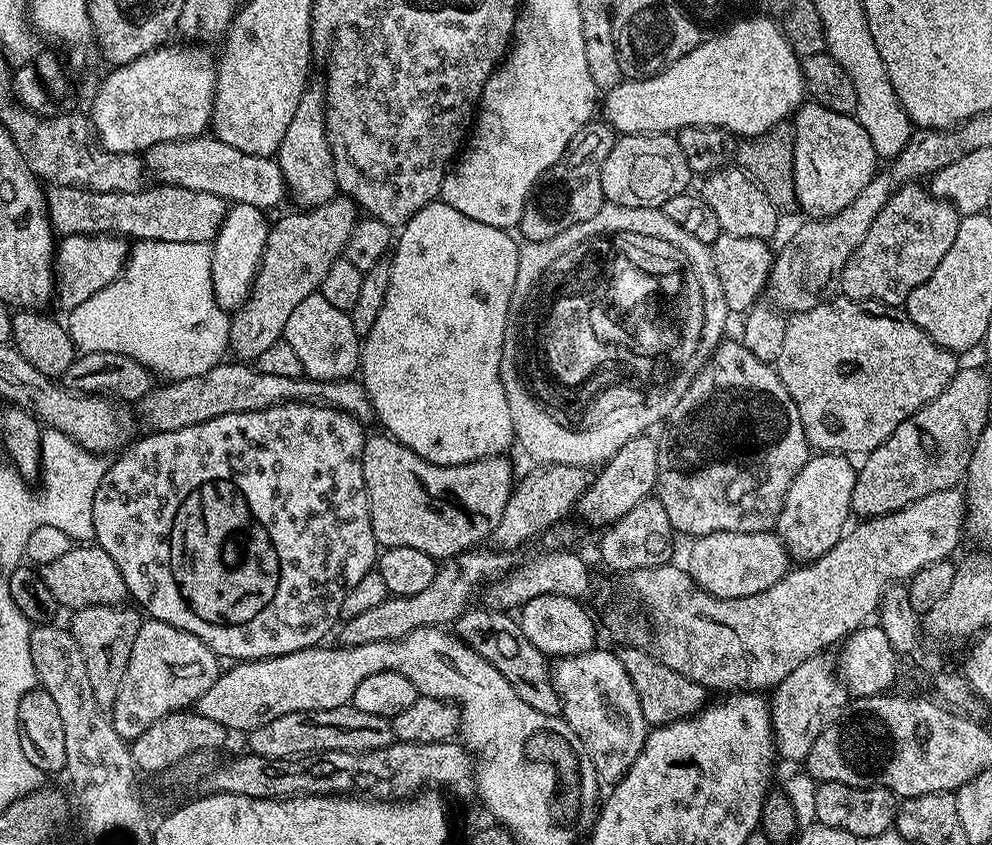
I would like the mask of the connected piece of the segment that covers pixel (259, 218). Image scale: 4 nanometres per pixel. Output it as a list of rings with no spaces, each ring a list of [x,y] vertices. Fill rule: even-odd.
[[[250,203],[231,205],[212,243],[211,278],[215,298],[224,311],[232,312],[240,308],[252,291],[252,283],[265,252],[266,238],[270,231],[265,211]]]

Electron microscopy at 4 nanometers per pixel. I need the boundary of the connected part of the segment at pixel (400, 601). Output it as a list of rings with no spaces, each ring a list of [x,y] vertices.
[[[484,550],[462,552],[459,556],[441,563],[437,567],[434,582],[430,582],[430,586],[426,586],[426,590],[420,591],[419,594],[414,594],[413,596],[392,596],[386,602],[382,602],[382,606],[374,606],[374,610],[366,610],[366,614],[358,614],[358,618],[344,620],[338,628],[338,633],[340,632],[339,643],[353,648],[354,646],[362,646],[362,642],[397,640],[406,634],[410,634],[410,630],[414,630],[415,628],[439,628],[451,625],[463,612],[468,611],[470,605],[473,603],[472,595],[480,587],[483,589],[485,586],[491,585],[493,582],[501,579],[513,567],[512,560],[508,557],[511,555],[505,554],[503,551],[480,551]]]

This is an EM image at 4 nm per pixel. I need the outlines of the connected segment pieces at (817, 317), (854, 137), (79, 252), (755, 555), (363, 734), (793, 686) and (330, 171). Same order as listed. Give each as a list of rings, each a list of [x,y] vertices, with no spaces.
[[[837,294],[810,310],[787,317],[782,350],[774,367],[782,378],[782,386],[786,386],[790,398],[794,398],[794,406],[798,406],[798,418],[802,418],[809,449],[820,454],[867,454],[882,446],[906,418],[950,386],[958,371],[956,360],[957,353],[935,344],[903,307],[873,300],[850,300]]]
[[[815,102],[801,104],[791,117],[790,124],[794,129],[792,141],[794,142],[794,190],[797,205],[801,209],[804,207],[809,212],[807,215],[812,218],[833,216],[838,214],[838,210],[846,210],[846,206],[850,206],[850,202],[854,202],[854,198],[862,194],[862,190],[876,177],[878,171],[878,157],[870,142],[870,134],[862,130],[855,115],[838,114]]]
[[[111,234],[106,236],[65,236],[56,245],[56,254],[54,257],[54,275],[56,277],[56,286],[54,289],[55,303],[60,303],[64,310],[77,308],[86,298],[94,298],[98,290],[110,286],[124,271],[125,264],[128,263],[128,253],[130,244],[127,239]]]
[[[775,531],[770,532],[715,532],[697,536],[691,541],[687,572],[694,582],[711,596],[746,598],[762,590],[770,590],[790,570],[790,557],[784,542]]]
[[[345,706],[334,710],[282,714],[282,718],[274,718],[274,722],[266,722],[266,726],[258,726],[247,733],[246,740],[247,751],[262,758],[295,758],[314,752],[369,752],[390,746],[394,737],[389,717],[365,714],[362,710]]]
[[[821,654],[806,658],[798,670],[789,674],[775,688],[770,696],[772,709],[772,733],[776,735],[776,751],[788,760],[802,762],[810,754],[810,746],[822,734],[827,724],[831,724],[844,711],[850,700],[850,693],[843,680],[834,671],[834,664]]]
[[[323,87],[305,88],[302,102],[298,102],[298,110],[294,110],[294,119],[290,121],[290,126],[282,137],[278,153],[278,163],[284,175],[287,191],[291,195],[293,192],[304,203],[301,205],[308,208],[316,208],[320,204],[330,202],[338,192],[334,174],[334,158],[326,134],[324,105]]]

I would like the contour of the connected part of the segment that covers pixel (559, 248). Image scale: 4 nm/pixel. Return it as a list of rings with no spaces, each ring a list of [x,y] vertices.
[[[606,202],[600,207],[598,214],[594,214],[594,218],[586,218],[586,222],[570,226],[570,230],[554,238],[521,243],[518,278],[514,282],[514,294],[504,335],[505,346],[502,350],[500,377],[506,390],[506,402],[510,405],[510,418],[514,422],[515,443],[518,448],[520,444],[521,450],[530,459],[536,460],[532,462],[537,465],[569,464],[586,469],[591,469],[592,464],[603,466],[614,454],[618,454],[618,450],[622,450],[622,446],[626,446],[626,442],[630,442],[630,438],[647,433],[652,430],[648,428],[654,427],[656,423],[659,425],[672,413],[676,405],[675,399],[660,401],[657,397],[657,394],[669,393],[672,387],[670,368],[667,364],[660,372],[652,372],[648,380],[632,380],[632,372],[640,372],[640,368],[620,368],[620,364],[632,364],[632,360],[608,360],[608,364],[616,364],[616,368],[600,368],[600,364],[604,364],[604,360],[600,360],[600,352],[547,352],[540,348],[541,339],[550,334],[560,340],[576,342],[574,334],[580,329],[580,322],[576,320],[576,316],[578,312],[591,312],[590,304],[584,304],[586,280],[590,281],[590,268],[600,268],[598,254],[594,252],[594,248],[580,244],[593,237],[604,238],[618,232],[646,234],[646,238],[662,238],[664,244],[678,246],[678,250],[682,250],[682,254],[690,258],[690,268],[702,290],[703,323],[698,329],[698,342],[701,348],[705,353],[711,354],[725,339],[724,327],[728,324],[730,313],[726,306],[726,294],[722,294],[722,282],[718,282],[718,270],[714,270],[711,244],[698,242],[694,234],[682,230],[682,226],[666,218],[664,211],[659,208],[635,208]]]

